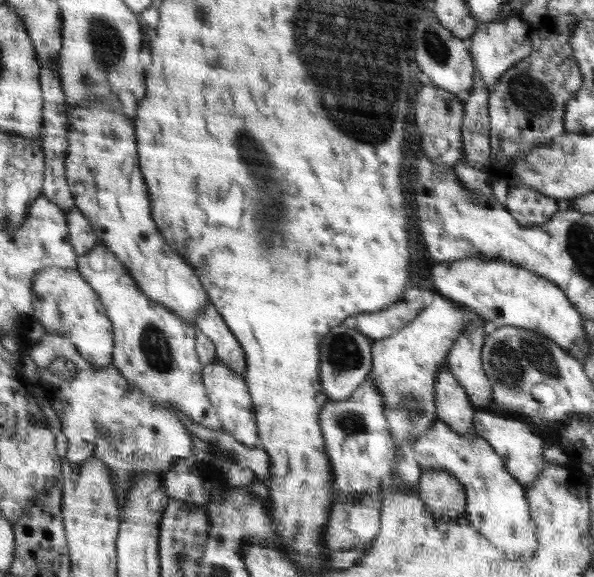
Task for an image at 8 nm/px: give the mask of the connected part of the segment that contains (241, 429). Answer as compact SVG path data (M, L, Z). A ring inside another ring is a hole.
M216 361L203 366L203 383L206 385L207 396L222 420L224 432L229 433L242 445L255 448L256 439L259 437L258 421L254 417L251 396L245 381L245 376L240 372L226 367L222 362Z

